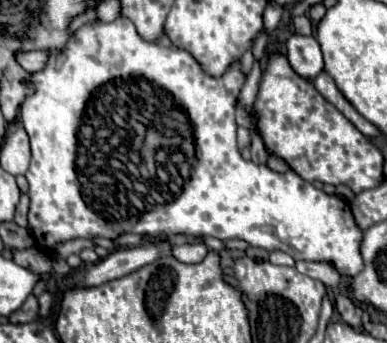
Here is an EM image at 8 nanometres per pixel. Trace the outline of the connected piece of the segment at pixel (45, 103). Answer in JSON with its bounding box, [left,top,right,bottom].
[19,17,363,277]

